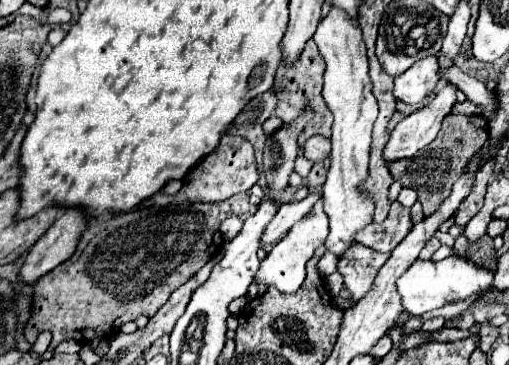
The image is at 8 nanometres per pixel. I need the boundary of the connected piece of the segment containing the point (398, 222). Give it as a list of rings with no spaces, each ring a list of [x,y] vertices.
[[[392,202],[392,208],[390,208],[388,218],[386,218],[382,224],[374,224],[374,228],[372,228],[372,224],[370,224],[368,228],[364,228],[364,230],[356,236],[356,240],[358,240],[360,244],[368,246],[368,248],[374,248],[376,252],[392,252],[392,250],[404,240],[404,236],[406,236],[410,230],[412,230],[410,210],[404,208],[402,204],[400,204],[400,206],[394,206],[394,202]]]

